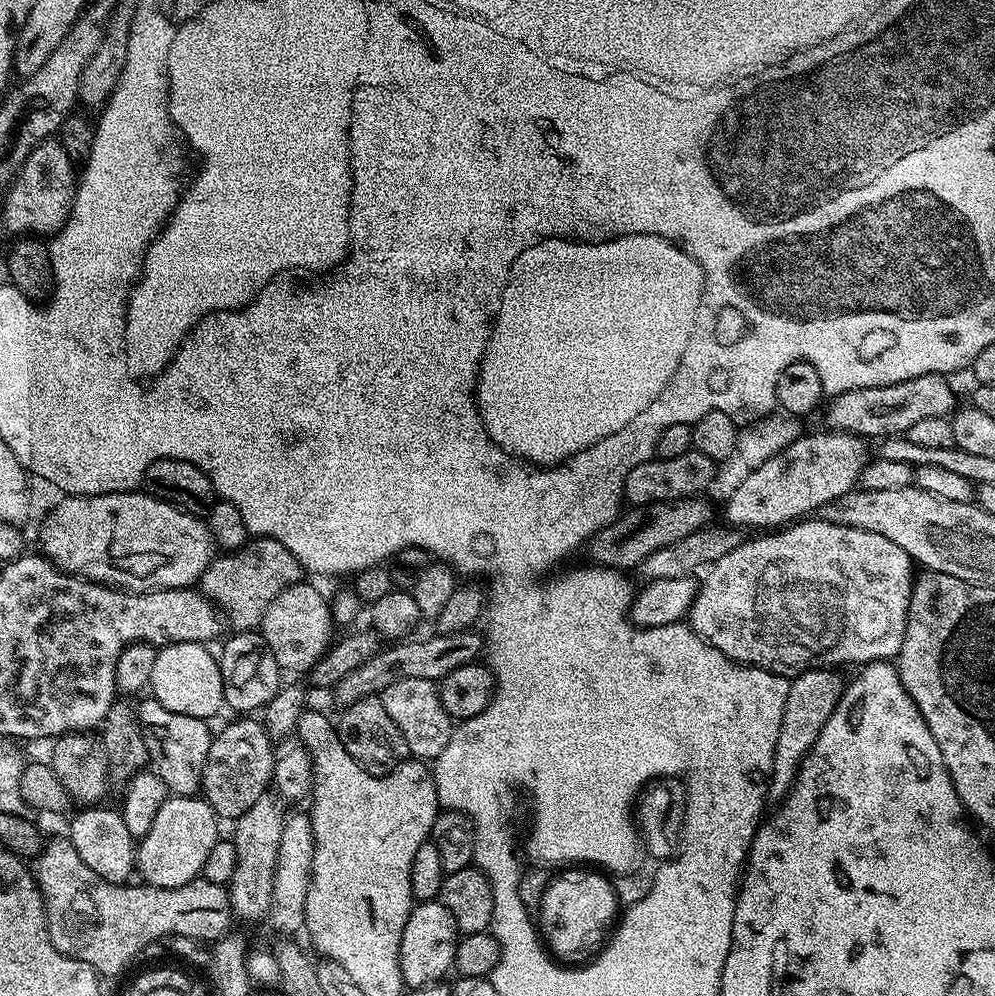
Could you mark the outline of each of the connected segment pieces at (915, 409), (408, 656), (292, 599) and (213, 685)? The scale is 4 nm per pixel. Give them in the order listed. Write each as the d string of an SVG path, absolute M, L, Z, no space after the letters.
M931 372L890 386L846 390L827 401L827 427L837 432L849 432L861 438L891 438L906 434L910 426L915 426L922 418L951 417L957 411L958 403L956 404L956 392L948 385L948 380L947 375Z
M469 630L456 632L454 635L434 634L428 640L410 638L406 641L397 641L382 648L357 670L352 670L345 678L340 679L333 685L332 692L336 694L340 706L347 706L359 700L367 700L369 696L379 695L391 683L401 681L403 678L426 678L438 682L458 666L473 663L479 657L477 656L479 652L481 655L484 642L481 635L479 638L476 634L478 633Z
M301 582L292 584L266 610L258 632L264 637L264 642L271 654L277 659L277 664L285 673L304 672L312 670L316 663L324 657L333 643L332 610L329 601L312 584Z
M198 643L163 645L156 653L154 674L151 675L153 699L162 702L162 706L175 713L200 719L211 719L219 709L222 710L223 678L217 657L208 650L205 645Z

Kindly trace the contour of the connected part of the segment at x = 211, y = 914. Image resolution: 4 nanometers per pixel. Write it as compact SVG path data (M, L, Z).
M50 839L34 860L36 885L44 896L44 909L48 915L48 933L50 942L63 956L71 956L90 965L101 977L116 976L143 948L151 946L155 940L163 941L173 936L201 942L215 942L222 936L229 935L231 924L234 924L232 904L228 901L228 890L223 884L215 884L203 878L191 880L186 886L177 888L128 888L127 883L111 884L106 882L74 850L72 841Z

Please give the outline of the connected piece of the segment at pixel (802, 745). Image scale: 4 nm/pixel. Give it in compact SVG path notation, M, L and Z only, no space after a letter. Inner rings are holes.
M812 668L791 679L786 698L786 710L782 714L782 726L778 730L778 742L774 746L774 766L772 778L768 782L768 800L779 802L787 796L788 791L800 773L800 764L808 757L808 751L814 746L822 726L834 714L834 706L842 698L846 687L838 673L832 668Z

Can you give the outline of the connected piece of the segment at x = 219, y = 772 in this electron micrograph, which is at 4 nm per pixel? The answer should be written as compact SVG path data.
M236 718L233 724L215 733L200 779L203 799L208 801L221 821L234 822L246 814L246 810L265 796L272 784L277 757L277 753L272 752L274 741L259 719L250 719L254 718Z

